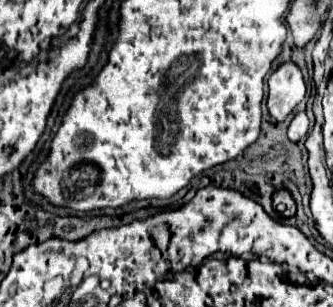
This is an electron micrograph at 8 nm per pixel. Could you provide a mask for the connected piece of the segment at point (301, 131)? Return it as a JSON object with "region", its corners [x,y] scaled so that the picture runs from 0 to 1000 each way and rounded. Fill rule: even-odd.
{"region":[[[895,368],[865,414],[865,446],[871,446],[871,459],[895,466],[919,433],[925,433],[925,381],[919,381],[919,368]]]}

